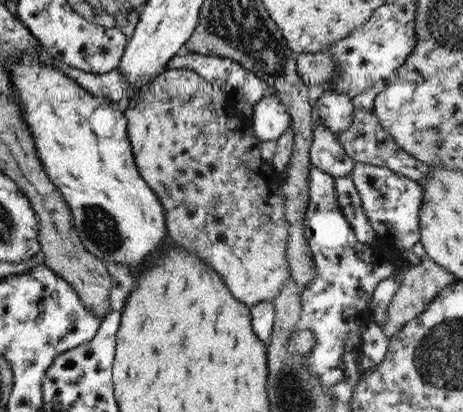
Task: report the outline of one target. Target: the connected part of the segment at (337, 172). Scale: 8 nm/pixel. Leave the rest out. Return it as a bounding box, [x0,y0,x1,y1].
[308,124,354,179]

